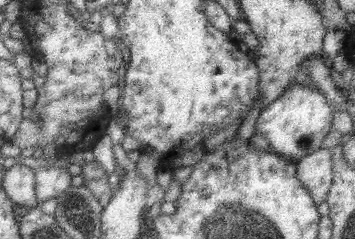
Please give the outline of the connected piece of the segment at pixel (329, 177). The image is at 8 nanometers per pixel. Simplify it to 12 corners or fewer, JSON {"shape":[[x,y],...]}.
{"shape":[[332,149],[296,163],[298,180],[316,205],[333,183]]}

